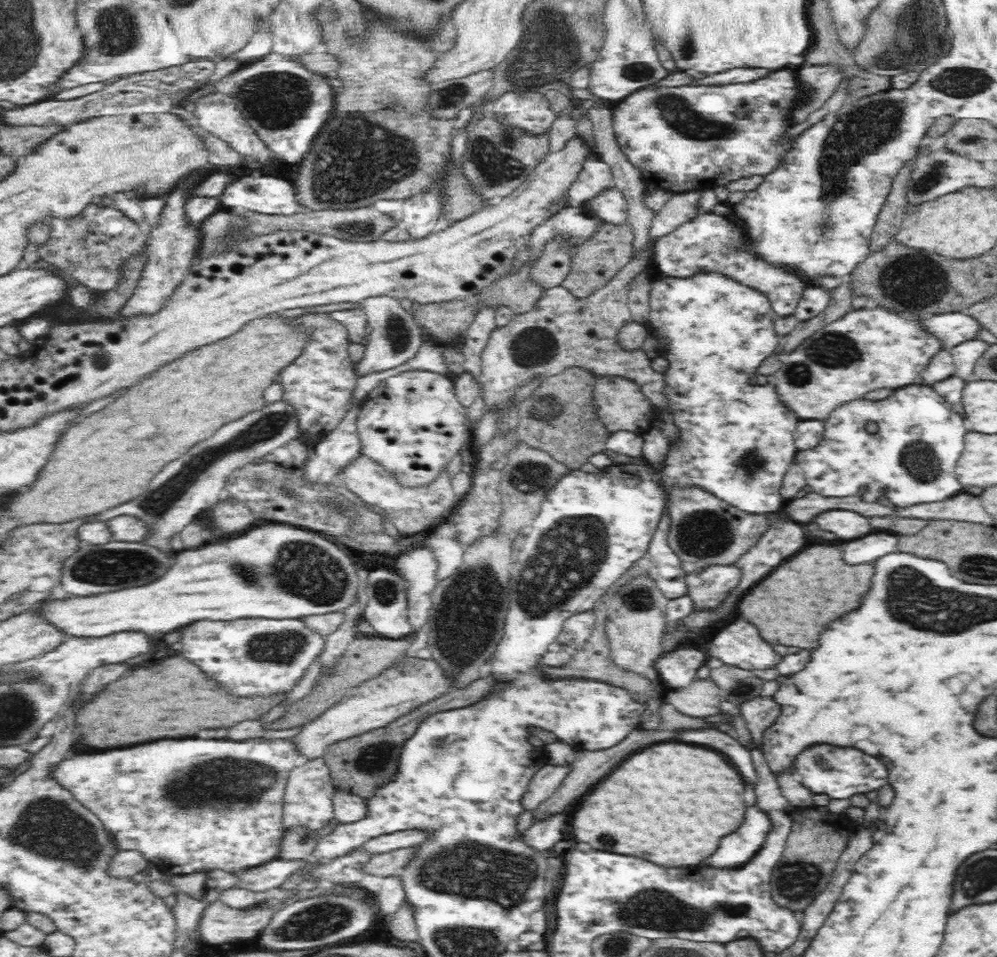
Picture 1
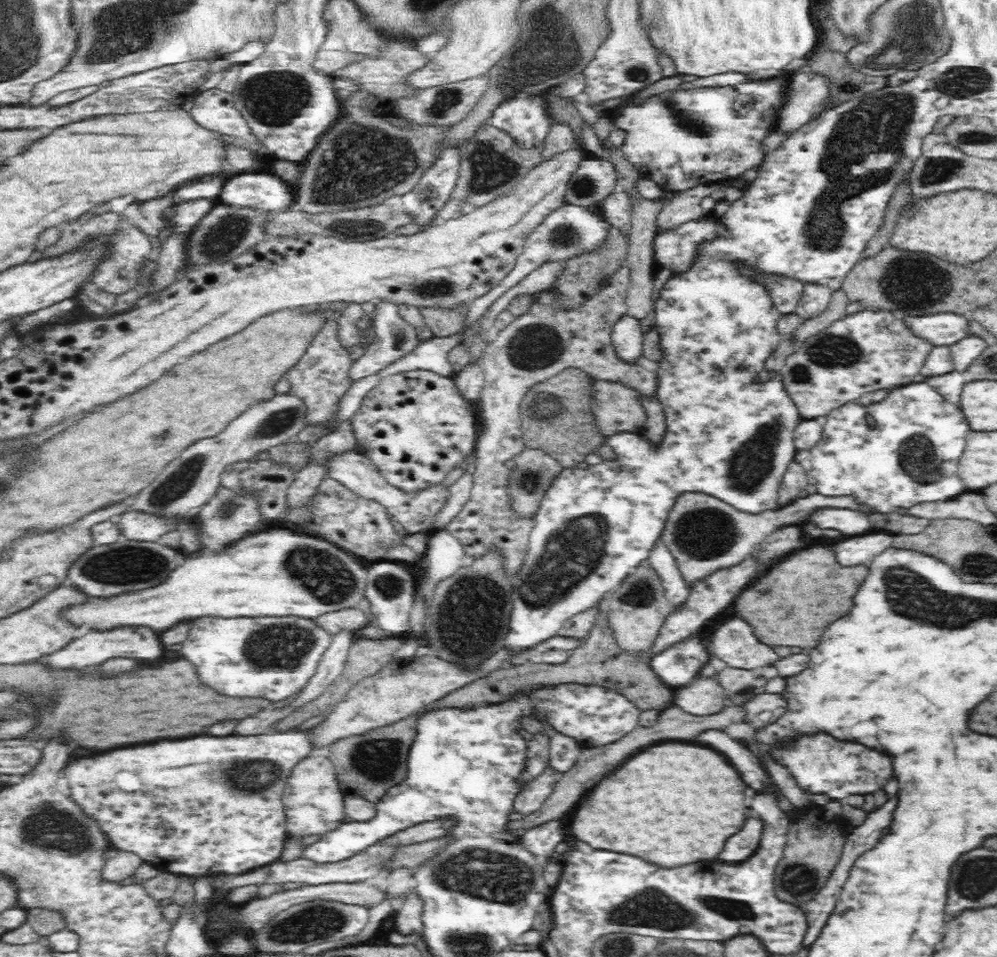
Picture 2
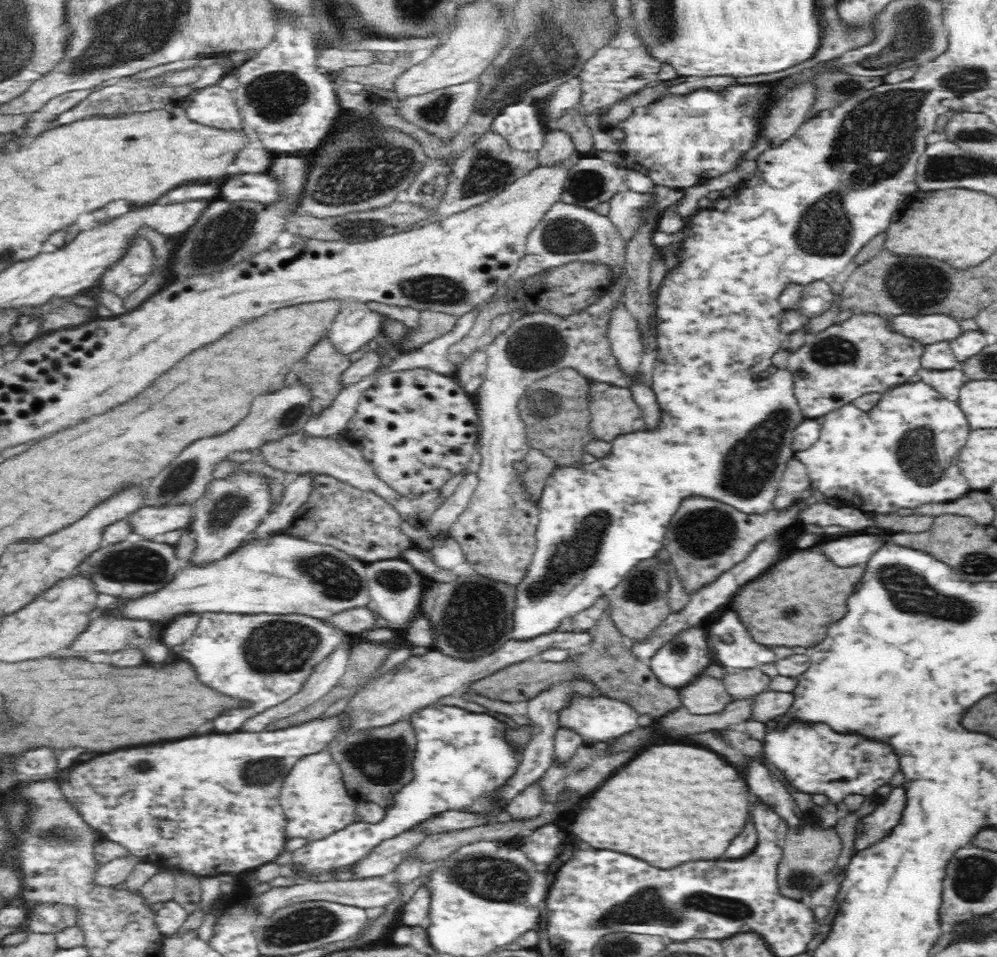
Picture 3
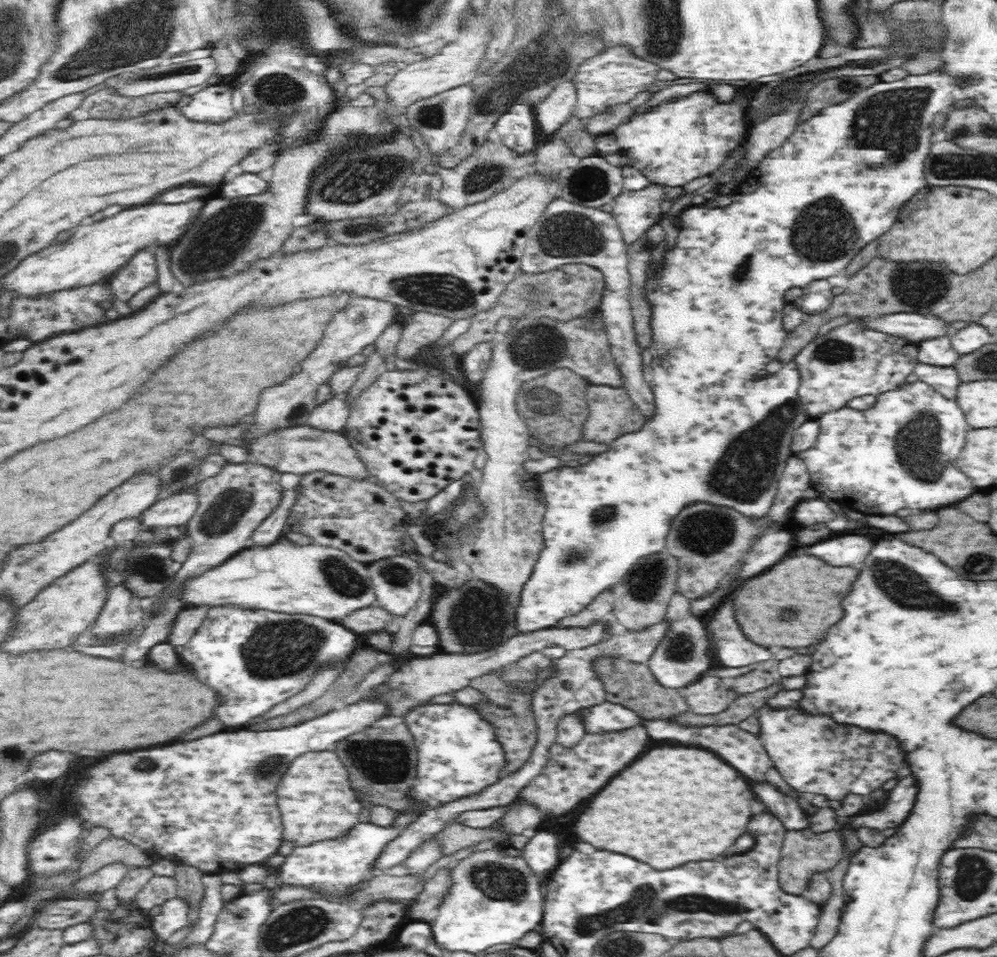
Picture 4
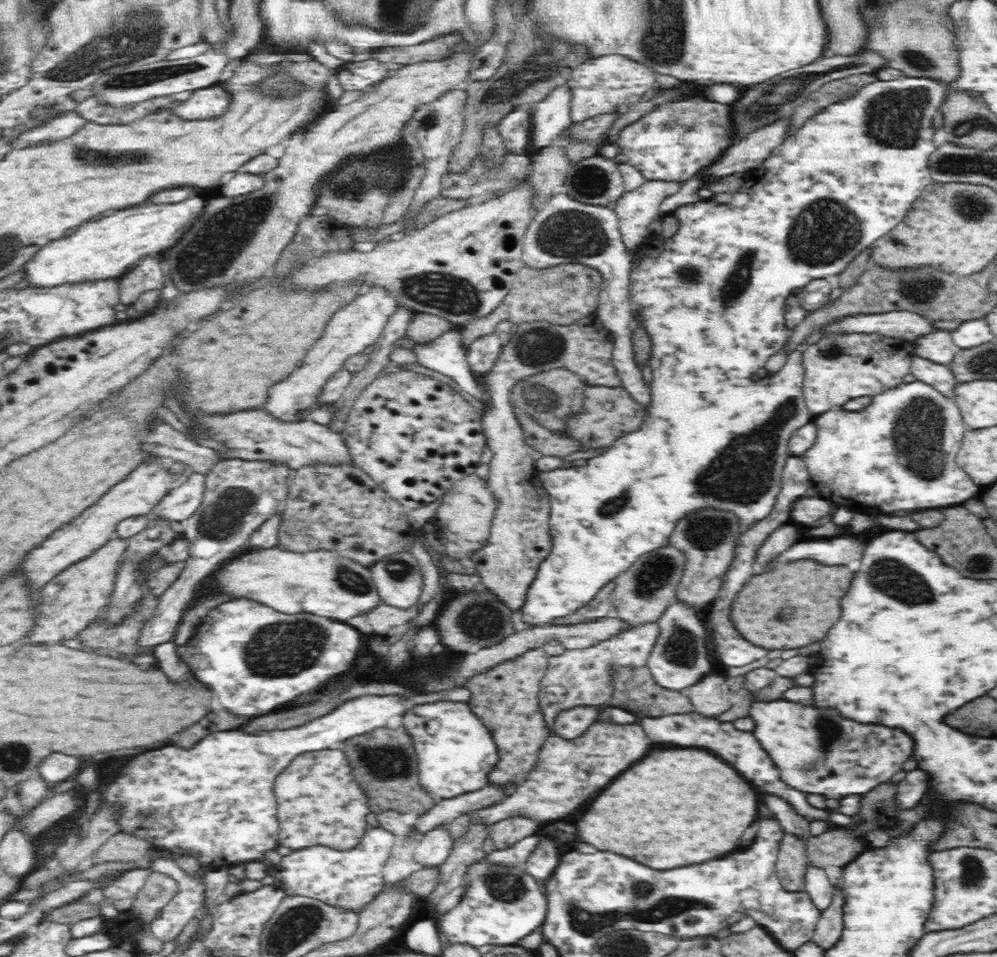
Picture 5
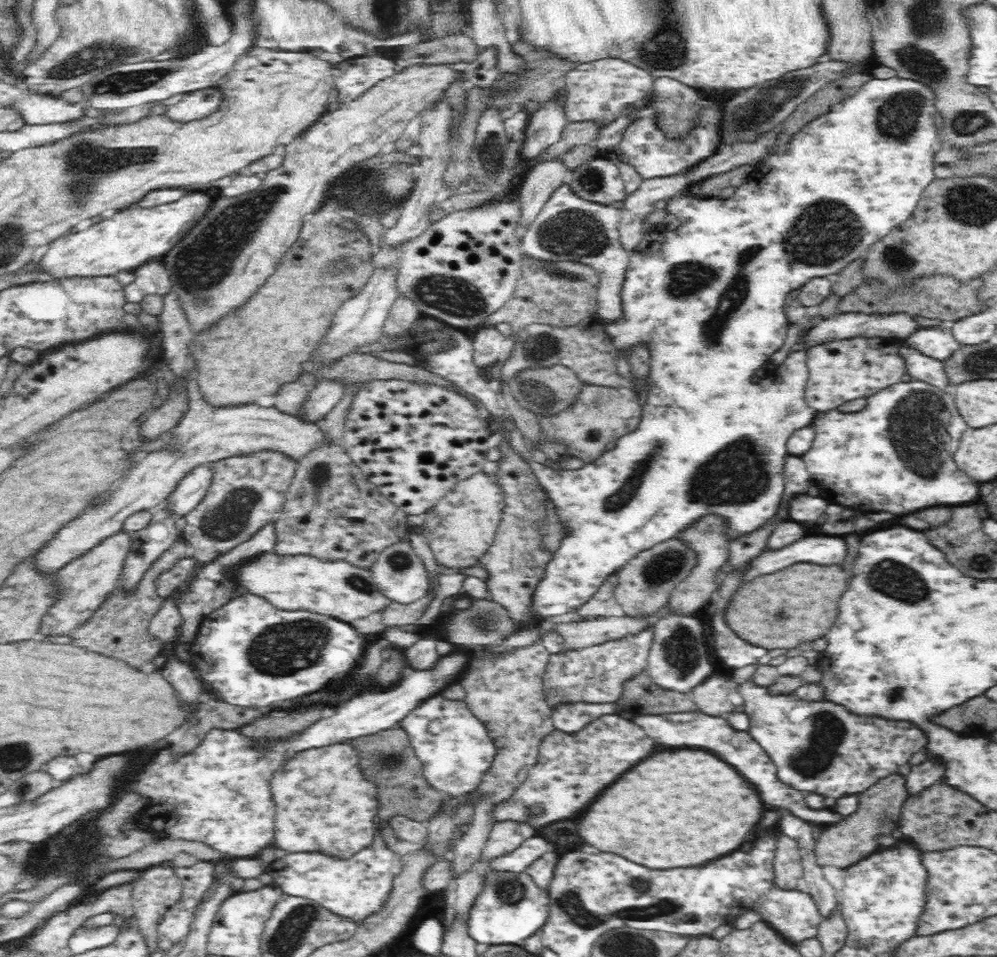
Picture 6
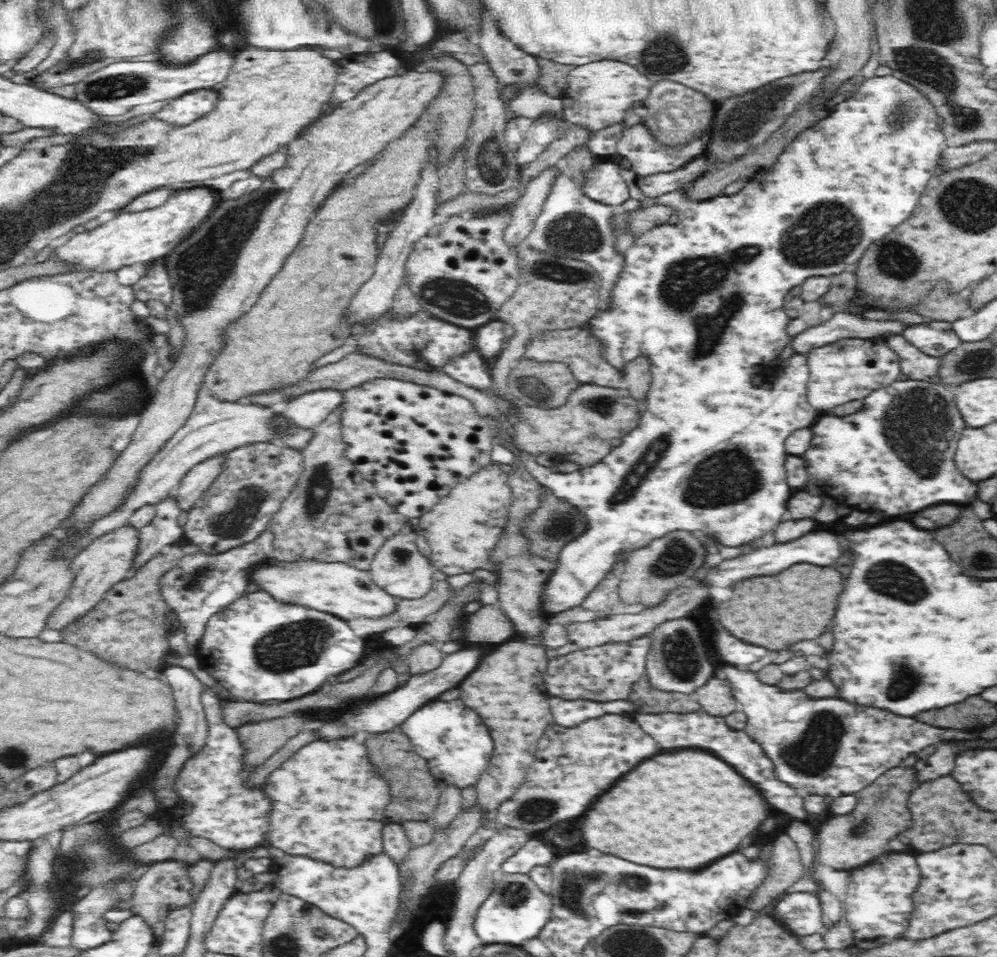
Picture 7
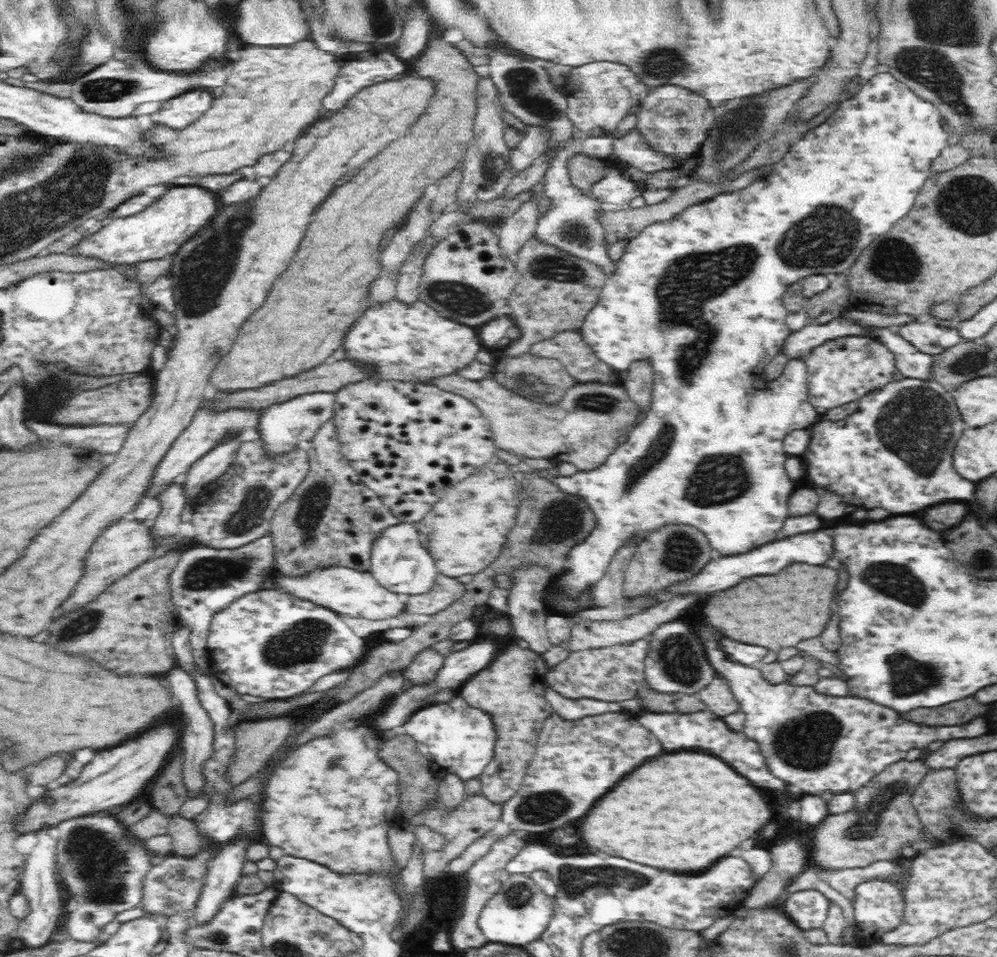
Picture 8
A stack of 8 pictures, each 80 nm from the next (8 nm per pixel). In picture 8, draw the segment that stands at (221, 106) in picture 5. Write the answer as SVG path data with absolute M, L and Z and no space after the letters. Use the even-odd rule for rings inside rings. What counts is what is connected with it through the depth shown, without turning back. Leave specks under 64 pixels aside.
M186 92L161 103L161 107L150 118L173 129L181 129L197 121L212 106L211 92Z

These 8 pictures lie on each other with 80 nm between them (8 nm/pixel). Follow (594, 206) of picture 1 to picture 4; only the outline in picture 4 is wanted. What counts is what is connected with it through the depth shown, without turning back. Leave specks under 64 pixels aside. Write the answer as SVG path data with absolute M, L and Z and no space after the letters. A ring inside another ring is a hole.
M655 183L638 192L624 190L614 198L611 214L626 243L636 242L662 220L662 201L664 187Z

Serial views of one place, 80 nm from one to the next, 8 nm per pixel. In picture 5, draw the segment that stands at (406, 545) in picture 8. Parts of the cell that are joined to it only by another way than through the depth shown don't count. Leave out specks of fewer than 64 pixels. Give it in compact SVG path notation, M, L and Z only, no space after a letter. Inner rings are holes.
M410 551L386 555L370 566L378 596L388 606L408 610L415 606L423 589L418 562Z

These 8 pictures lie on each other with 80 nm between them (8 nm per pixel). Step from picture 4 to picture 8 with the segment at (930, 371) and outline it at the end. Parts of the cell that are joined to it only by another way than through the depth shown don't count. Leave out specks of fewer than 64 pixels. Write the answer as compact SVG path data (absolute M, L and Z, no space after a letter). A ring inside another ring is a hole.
M880 327L876 332L876 338L882 340L884 345L896 355L896 367L900 374L908 378L920 380L933 380L932 366L934 357L918 351L910 342L889 327Z

